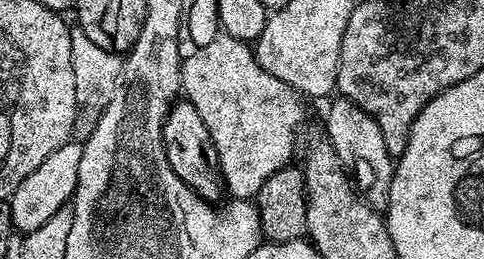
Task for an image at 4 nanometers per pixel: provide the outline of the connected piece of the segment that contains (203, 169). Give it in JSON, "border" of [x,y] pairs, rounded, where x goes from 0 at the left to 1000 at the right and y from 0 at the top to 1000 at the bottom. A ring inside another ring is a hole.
{"border":[[[364,386],[345,432],[345,456],[337,463],[337,579],[366,691],[374,691],[374,707],[388,714],[407,757],[438,784],[450,780],[452,757],[463,757],[465,718],[452,656],[448,568],[432,521],[432,490],[424,490],[424,459],[407,444],[407,413],[399,413],[395,390]]]}

